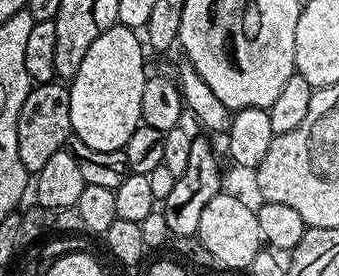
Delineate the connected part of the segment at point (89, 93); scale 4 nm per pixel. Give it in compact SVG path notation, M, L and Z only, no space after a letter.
M116 25L105 29L81 60L81 69L69 80L69 121L74 138L85 141L89 149L101 149L104 153L122 151L127 146L133 129L141 125L141 93L145 93L145 81L149 77L147 63L143 60L145 43L130 27Z

